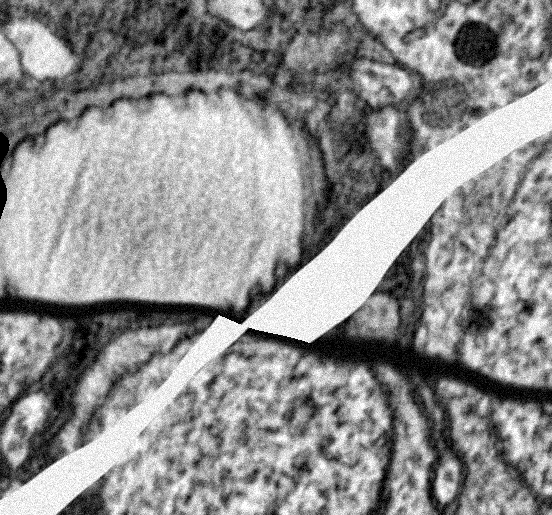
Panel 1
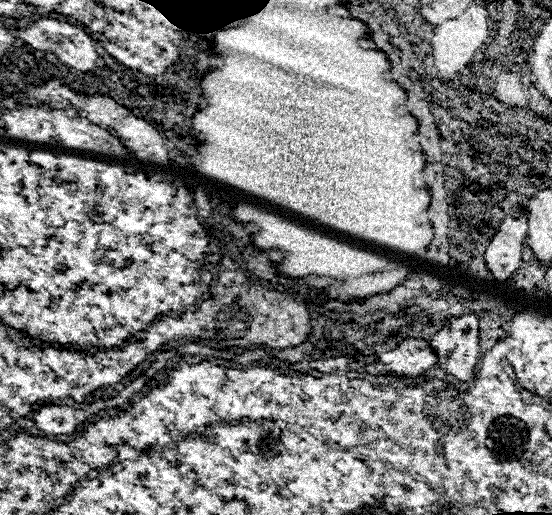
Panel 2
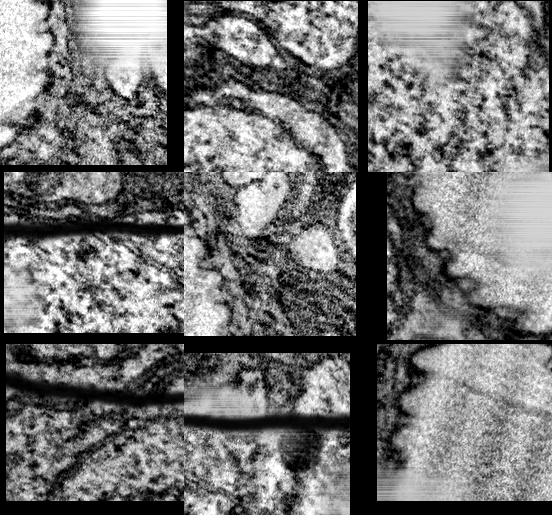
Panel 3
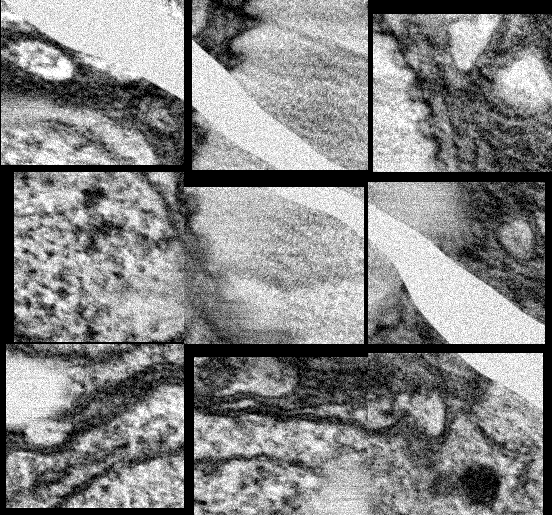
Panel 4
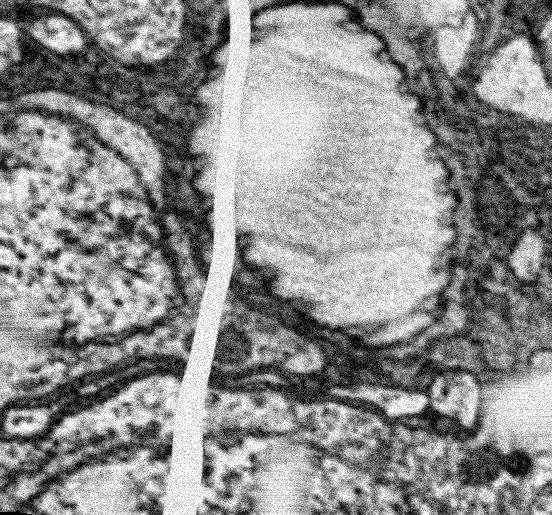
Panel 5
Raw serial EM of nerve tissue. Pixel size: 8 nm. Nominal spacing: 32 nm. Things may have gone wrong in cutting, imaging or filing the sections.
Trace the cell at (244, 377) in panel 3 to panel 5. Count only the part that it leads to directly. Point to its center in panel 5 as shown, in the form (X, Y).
(458, 394)

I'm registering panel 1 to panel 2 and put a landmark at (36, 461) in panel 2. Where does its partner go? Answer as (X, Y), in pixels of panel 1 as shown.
(482, 505)

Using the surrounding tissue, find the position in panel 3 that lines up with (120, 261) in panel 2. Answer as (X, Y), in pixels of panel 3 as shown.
(479, 124)

